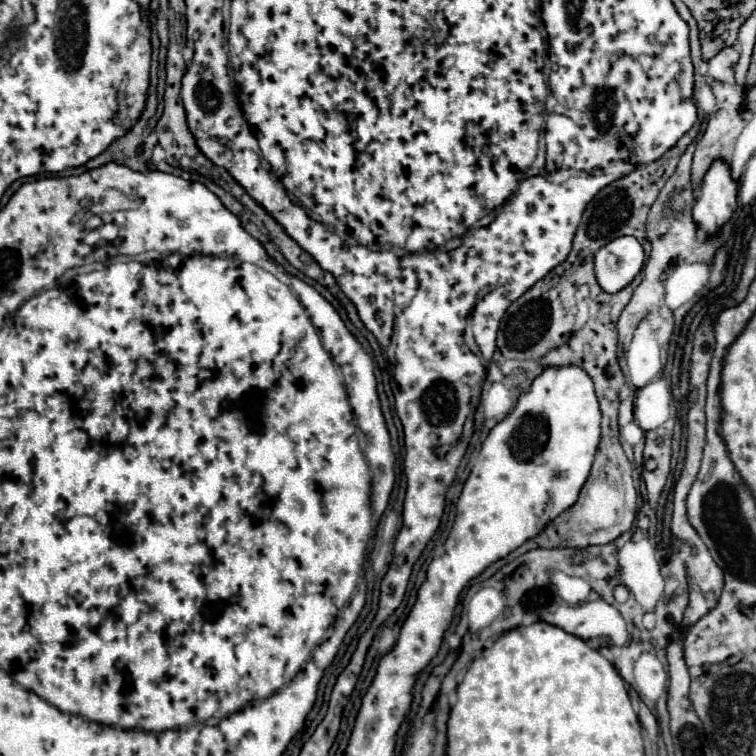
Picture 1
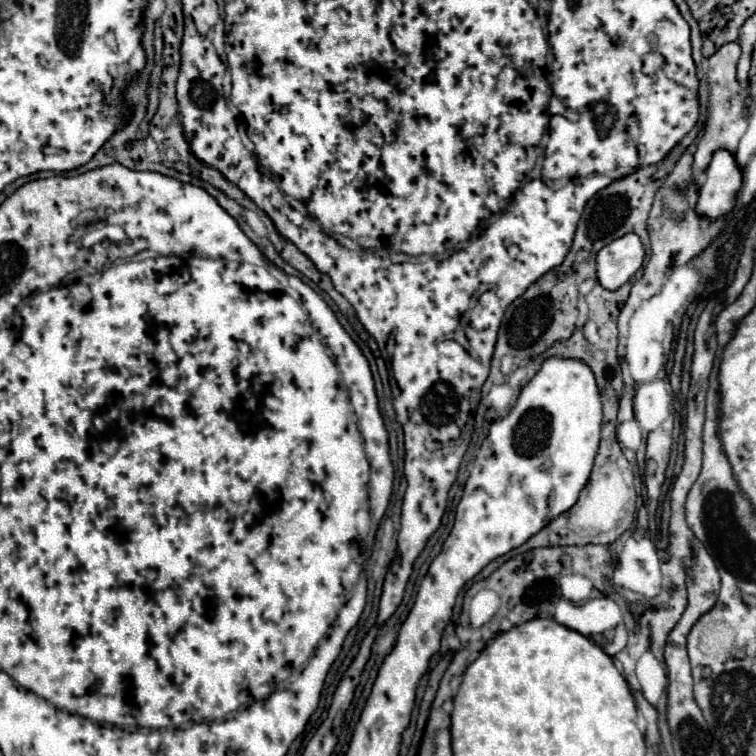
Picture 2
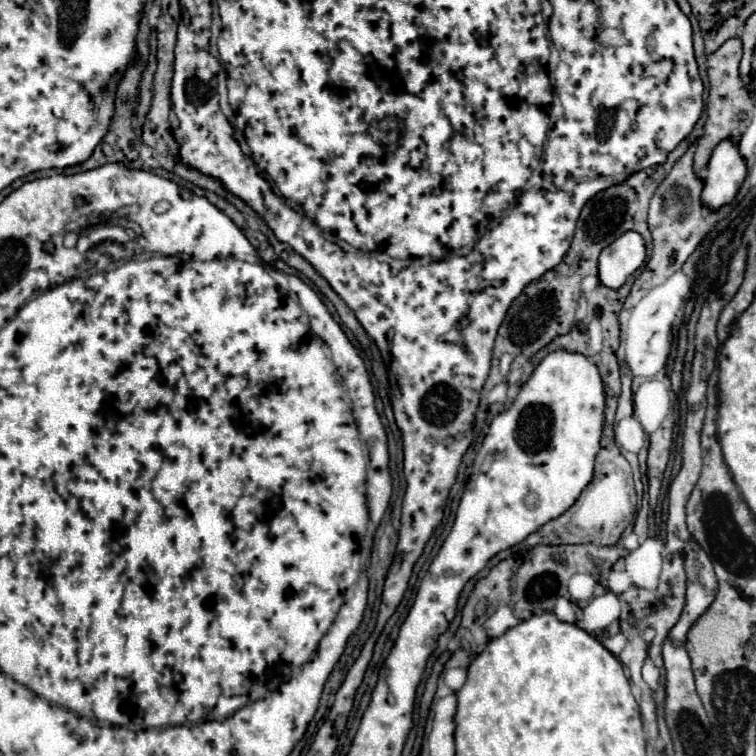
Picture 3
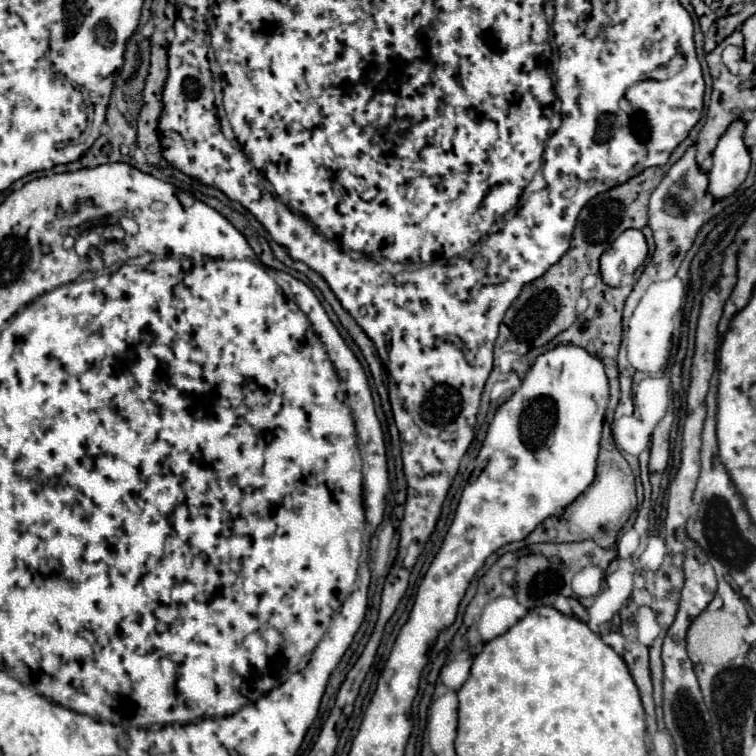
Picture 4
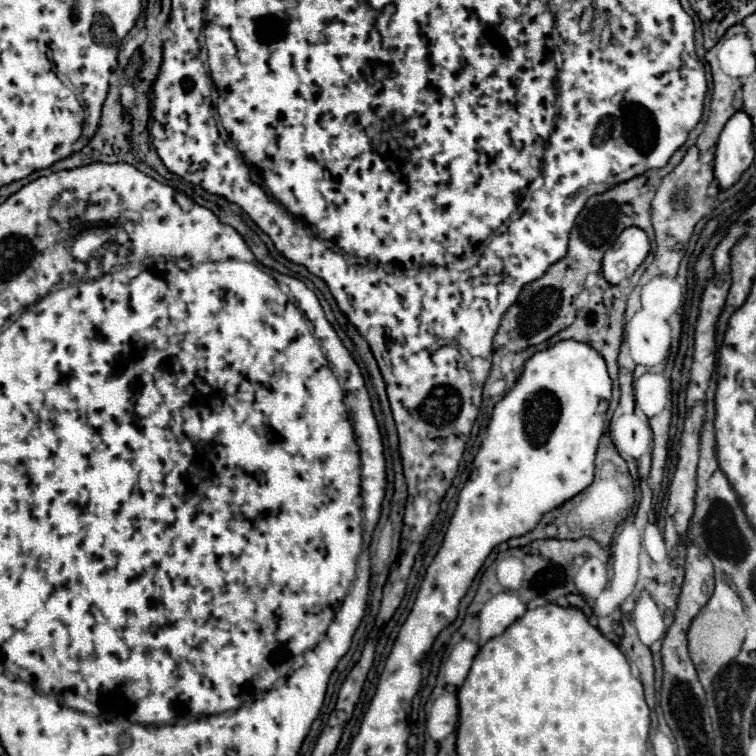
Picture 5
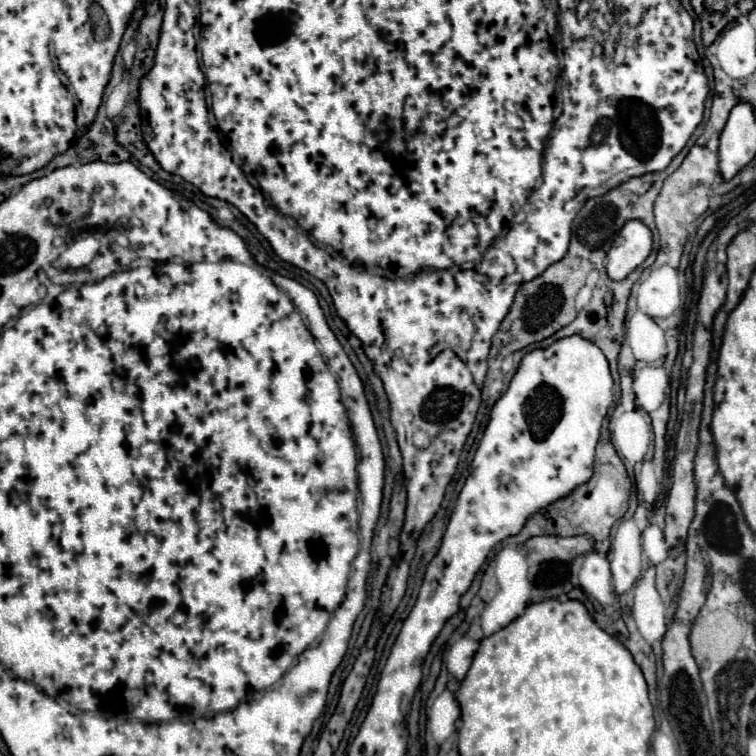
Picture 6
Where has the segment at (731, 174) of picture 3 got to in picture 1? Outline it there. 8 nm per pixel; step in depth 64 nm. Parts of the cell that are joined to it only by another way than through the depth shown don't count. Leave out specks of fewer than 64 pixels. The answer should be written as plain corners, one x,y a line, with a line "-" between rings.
716,160
704,176
702,194
696,200
692,218
706,236
718,236
720,228
730,220
736,210
738,182
730,176
730,166

